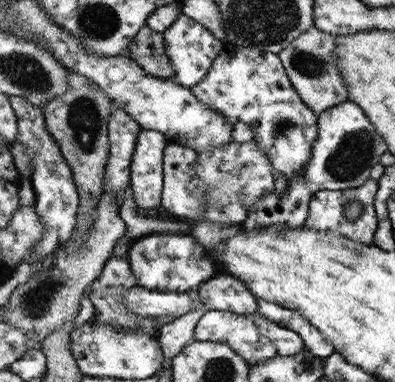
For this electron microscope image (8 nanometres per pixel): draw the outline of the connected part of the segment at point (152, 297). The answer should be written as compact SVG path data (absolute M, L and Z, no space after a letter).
M141 286L125 292L125 304L138 316L182 316L194 311L196 301L188 292L158 292Z

